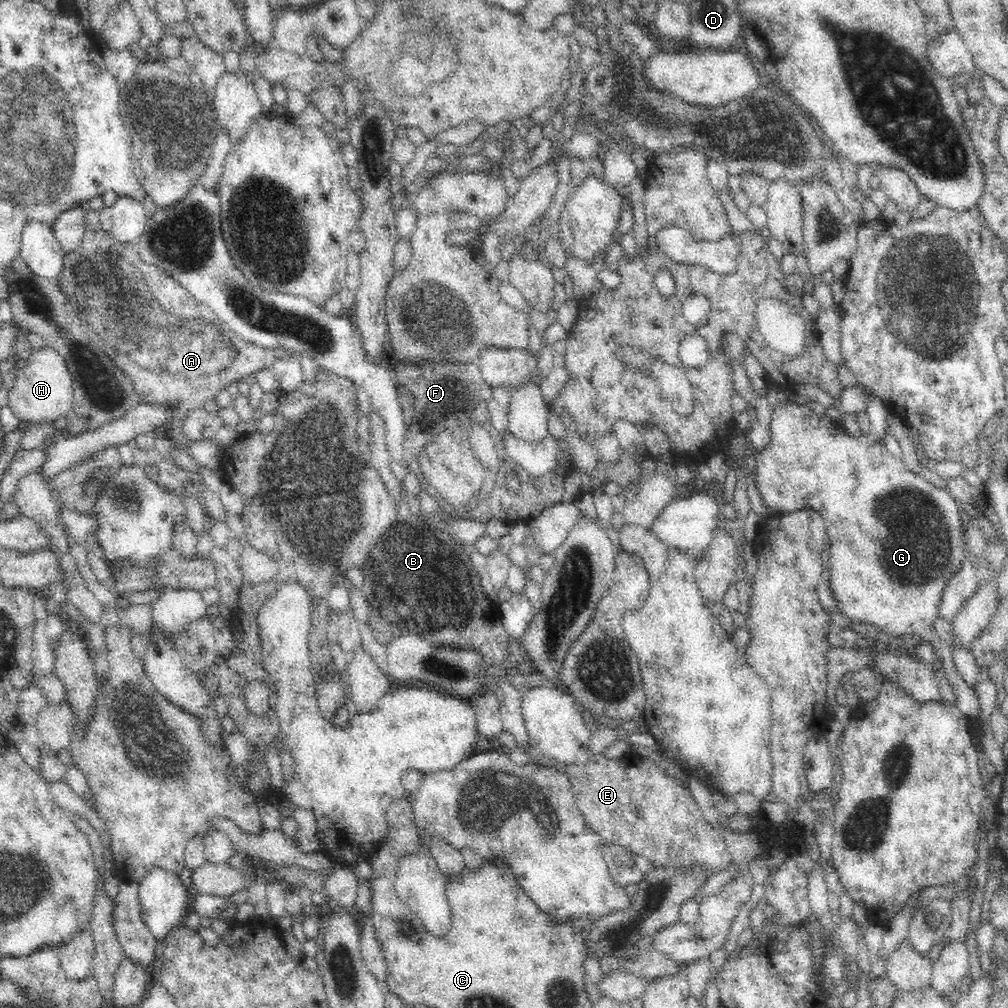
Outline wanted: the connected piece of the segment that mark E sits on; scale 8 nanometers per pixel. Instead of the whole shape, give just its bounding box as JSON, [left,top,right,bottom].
[567,752,733,868]

